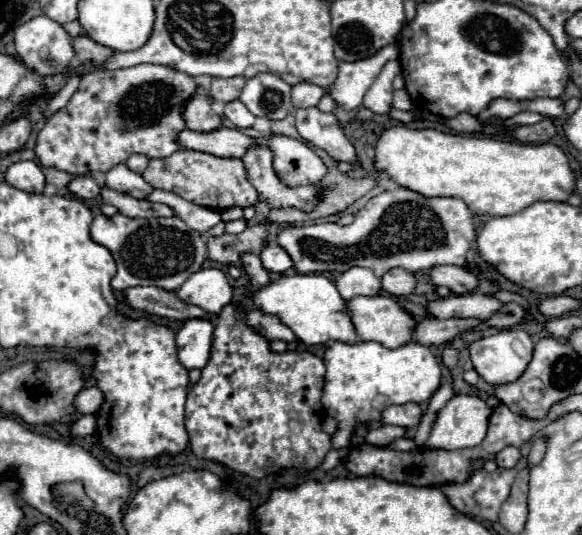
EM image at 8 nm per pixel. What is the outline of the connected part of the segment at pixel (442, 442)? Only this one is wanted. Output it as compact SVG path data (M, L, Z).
M454 395L438 413L432 433L426 441L426 447L428 449L466 449L466 447L480 445L480 441L486 437L490 413L492 409L486 405L484 399L474 395Z

